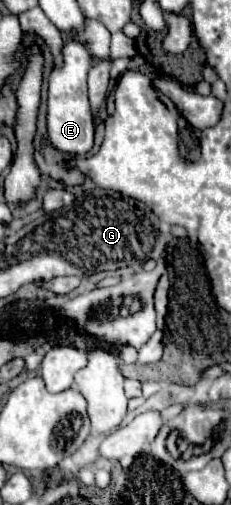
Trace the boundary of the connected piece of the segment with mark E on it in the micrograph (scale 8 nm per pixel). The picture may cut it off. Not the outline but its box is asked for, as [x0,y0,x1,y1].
[48,39,94,155]

